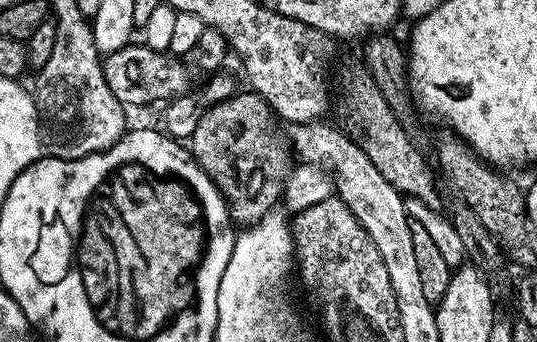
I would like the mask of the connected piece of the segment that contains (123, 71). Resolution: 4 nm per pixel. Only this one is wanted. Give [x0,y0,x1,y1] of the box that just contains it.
[101,42,190,106]

